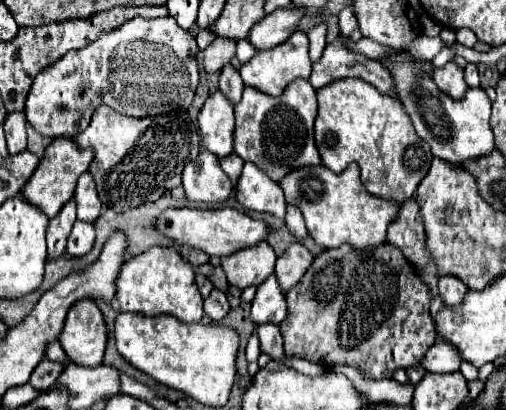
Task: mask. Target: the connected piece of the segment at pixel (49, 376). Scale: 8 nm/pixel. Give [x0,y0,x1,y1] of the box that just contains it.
[29,358,63,390]

